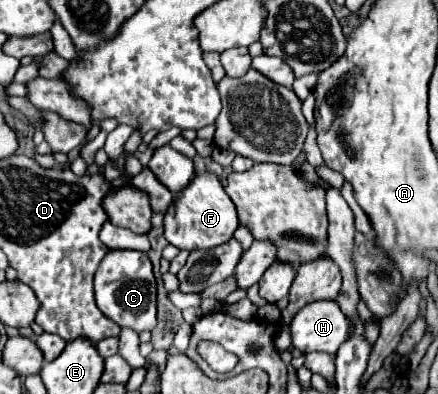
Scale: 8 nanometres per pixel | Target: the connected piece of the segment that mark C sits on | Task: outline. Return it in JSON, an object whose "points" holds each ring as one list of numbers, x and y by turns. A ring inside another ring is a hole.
{"points":[[111,250,95,272,95,300,97,308,119,328,131,328,137,334,145,330,153,332,153,328,157,326,157,284,149,256,137,250]]}

